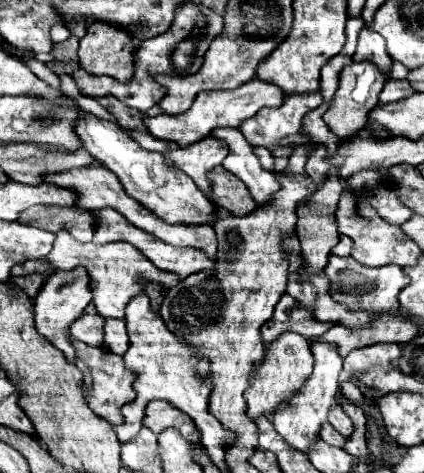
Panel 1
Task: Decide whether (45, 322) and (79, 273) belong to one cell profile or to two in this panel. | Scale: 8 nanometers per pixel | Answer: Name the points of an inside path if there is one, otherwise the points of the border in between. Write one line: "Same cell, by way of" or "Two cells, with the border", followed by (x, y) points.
Same cell, by way of (40, 323), (50, 288)

